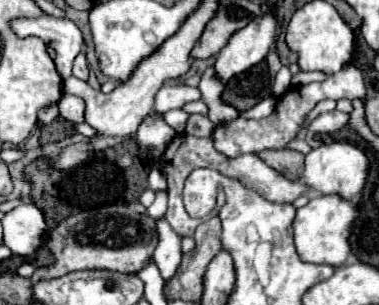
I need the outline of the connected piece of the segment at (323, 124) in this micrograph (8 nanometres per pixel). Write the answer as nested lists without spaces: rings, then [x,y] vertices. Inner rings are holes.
[[[333,110],[333,112],[325,112],[325,114],[317,116],[317,118],[309,124],[309,130],[313,130],[315,134],[329,134],[329,132],[341,130],[347,122],[349,122],[349,114],[347,114],[347,112]]]

